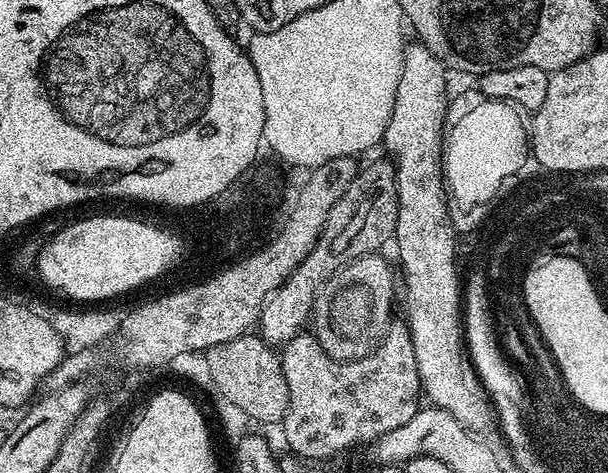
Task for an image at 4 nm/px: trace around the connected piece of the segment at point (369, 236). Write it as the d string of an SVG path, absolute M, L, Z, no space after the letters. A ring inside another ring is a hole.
M392 160L373 161L369 166L362 168L357 177L343 191L343 199L331 207L331 215L327 215L327 223L319 235L319 239L305 259L282 285L270 295L262 307L259 320L259 336L274 347L283 347L291 338L297 336L306 328L305 320L309 317L309 312L313 309L313 300L316 299L316 289L332 275L333 272L344 270L350 261L357 261L365 257L368 253L377 253L385 244L394 240L397 231L397 216L399 215L399 191L397 190L397 169Z

